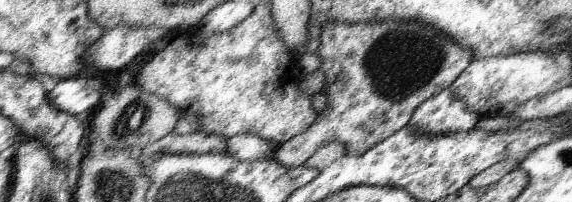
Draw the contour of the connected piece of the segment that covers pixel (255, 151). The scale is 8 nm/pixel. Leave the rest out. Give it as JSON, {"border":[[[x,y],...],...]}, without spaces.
{"border":[[[241,134],[227,141],[226,154],[238,162],[254,162],[274,159],[273,154],[279,145],[251,134]]]}

